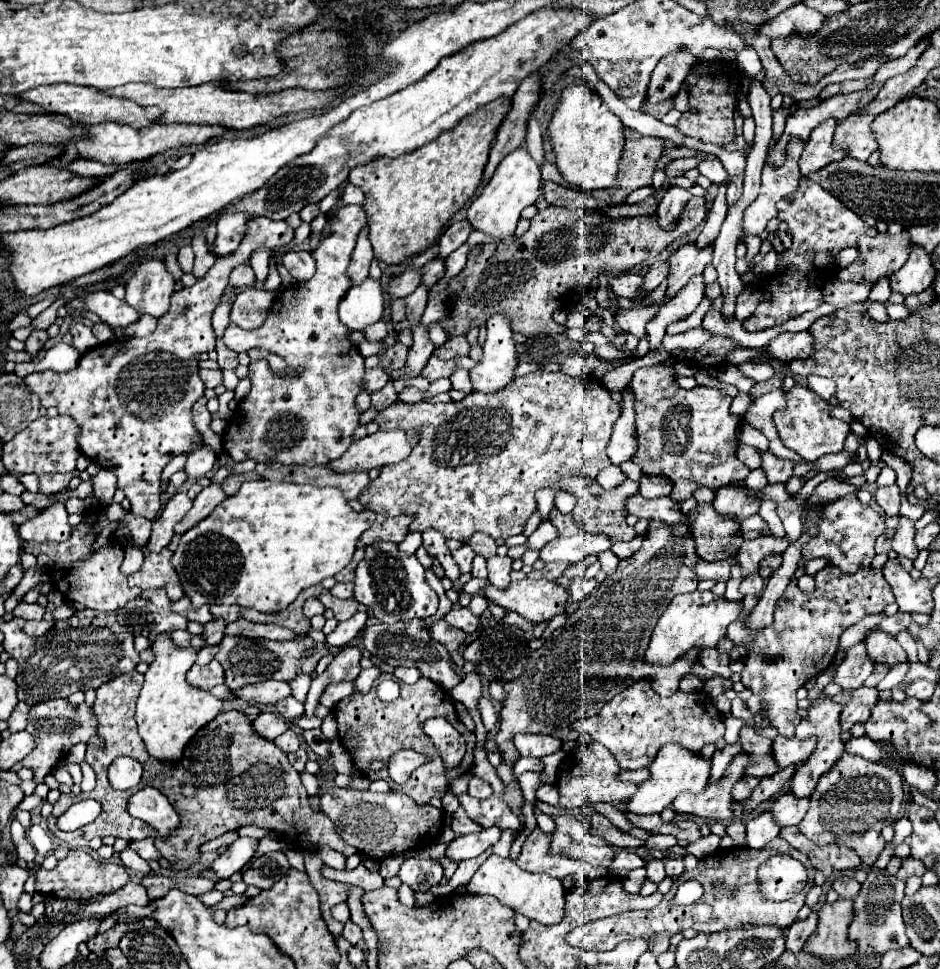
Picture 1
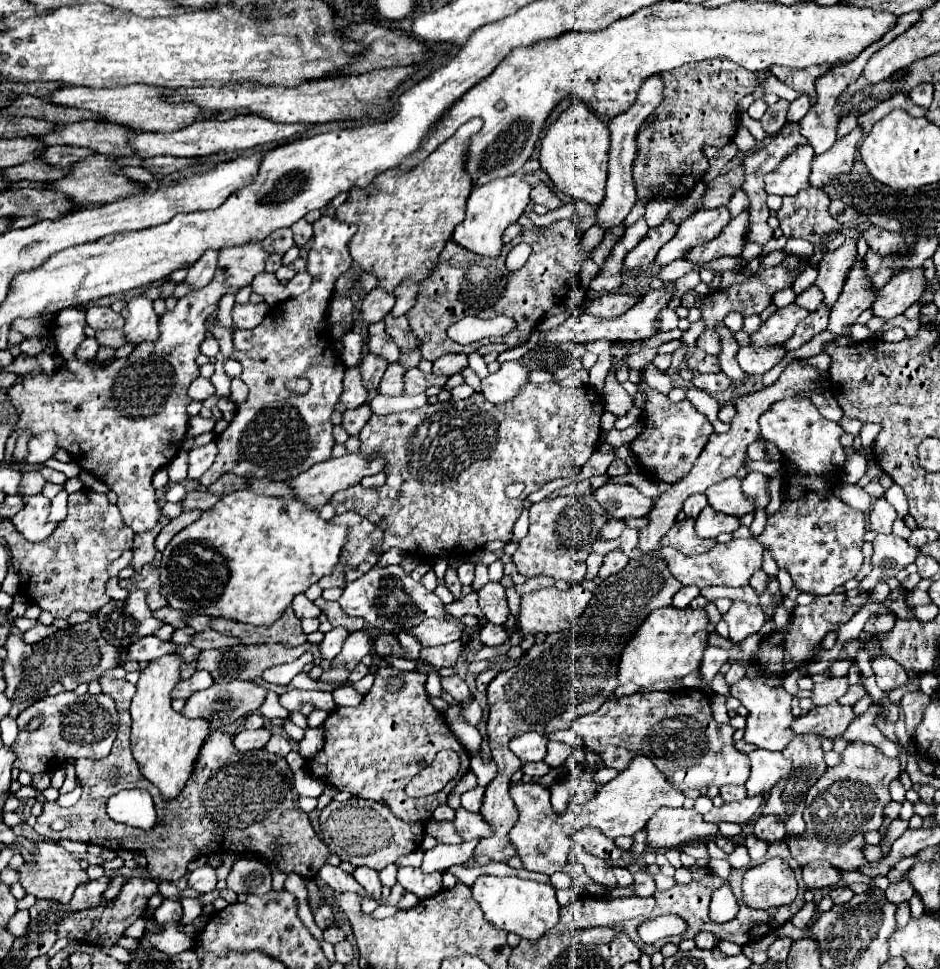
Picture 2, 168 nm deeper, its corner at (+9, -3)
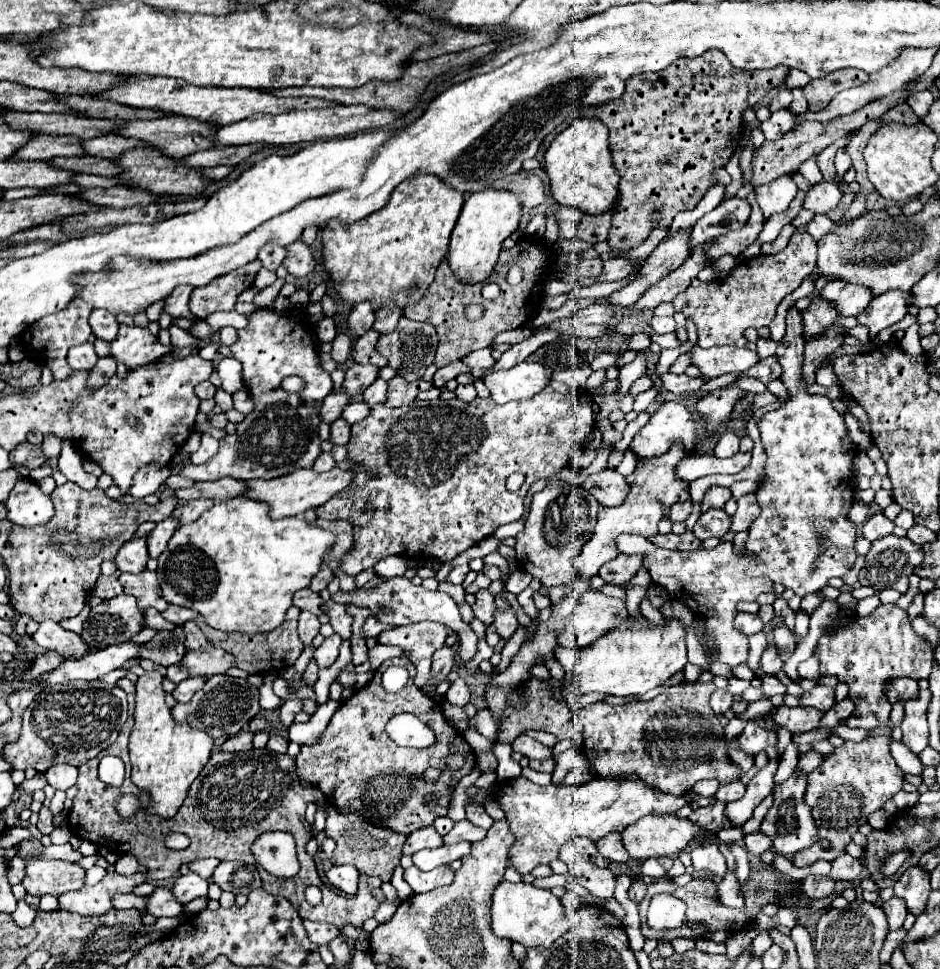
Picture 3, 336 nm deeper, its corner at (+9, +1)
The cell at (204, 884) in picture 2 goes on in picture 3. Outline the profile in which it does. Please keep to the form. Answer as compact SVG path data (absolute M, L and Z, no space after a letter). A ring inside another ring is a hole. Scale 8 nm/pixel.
M189 871L187 875L177 879L177 883L175 883L175 887L171 891L179 899L179 903L189 903L195 897L205 897L207 895L207 887L209 887L207 879L203 879L201 875Z

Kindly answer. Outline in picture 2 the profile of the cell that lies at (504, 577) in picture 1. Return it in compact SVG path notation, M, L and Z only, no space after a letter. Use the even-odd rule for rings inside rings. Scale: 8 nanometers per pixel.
M487 583L479 591L479 607L483 615L489 619L489 623L495 623L501 627L507 623L507 617L509 617L507 595L499 583Z

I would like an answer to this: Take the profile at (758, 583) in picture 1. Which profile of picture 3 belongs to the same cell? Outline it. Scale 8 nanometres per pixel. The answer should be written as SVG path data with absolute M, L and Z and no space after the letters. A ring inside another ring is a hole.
M737 613L733 625L735 629L743 631L745 635L753 635L763 629L763 621L759 619L759 615L753 615L753 613Z

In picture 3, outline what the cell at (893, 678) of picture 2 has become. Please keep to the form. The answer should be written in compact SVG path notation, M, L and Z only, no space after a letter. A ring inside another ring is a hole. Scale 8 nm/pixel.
M893 679L891 683L885 683L885 695L889 699L889 703L897 703L899 699L903 701L909 701L909 699L917 699L919 697L919 687L917 687L917 681L913 679Z

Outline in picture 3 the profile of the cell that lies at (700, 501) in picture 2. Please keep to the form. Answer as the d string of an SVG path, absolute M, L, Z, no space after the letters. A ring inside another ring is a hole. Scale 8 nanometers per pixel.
M691 499L687 503L675 503L671 507L671 521L685 521L691 515Z

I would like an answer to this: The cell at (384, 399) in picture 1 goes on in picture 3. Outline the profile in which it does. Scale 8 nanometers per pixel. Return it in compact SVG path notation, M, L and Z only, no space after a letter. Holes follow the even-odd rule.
M339 417L335 423L331 423L331 441L335 445L347 445L349 437L351 437L351 425L343 417Z

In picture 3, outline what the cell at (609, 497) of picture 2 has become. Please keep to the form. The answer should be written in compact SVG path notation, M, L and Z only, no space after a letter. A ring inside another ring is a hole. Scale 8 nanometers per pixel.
M605 469L601 473L589 475L583 483L585 491L589 491L603 507L619 507L623 499L627 497L629 483L625 481L623 475L619 475L613 469Z

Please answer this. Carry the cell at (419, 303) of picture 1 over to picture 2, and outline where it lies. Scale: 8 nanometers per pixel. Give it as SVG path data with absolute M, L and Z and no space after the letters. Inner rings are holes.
M387 315L387 317L385 317L385 327L387 327L387 333L391 335L391 339L397 343L397 347L399 347L401 353L409 355L413 349L421 347L421 343L415 343L417 337L415 337L415 333L413 333L411 327L409 327L407 317Z

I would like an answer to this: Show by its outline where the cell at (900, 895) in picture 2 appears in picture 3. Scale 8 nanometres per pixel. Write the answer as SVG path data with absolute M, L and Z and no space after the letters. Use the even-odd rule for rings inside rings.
M891 897L889 901L883 903L883 909L887 911L887 919L889 919L889 927L891 929L903 927L903 921L905 921L905 915L907 915L907 907L905 907L905 903L901 899Z

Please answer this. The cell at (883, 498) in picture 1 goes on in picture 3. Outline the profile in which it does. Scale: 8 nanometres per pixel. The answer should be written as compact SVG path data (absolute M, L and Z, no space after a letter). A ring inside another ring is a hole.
M883 511L875 513L869 517L869 521L865 521L863 529L861 529L861 535L869 541L875 541L875 539L881 539L885 535L891 535L893 533L893 521L889 521Z

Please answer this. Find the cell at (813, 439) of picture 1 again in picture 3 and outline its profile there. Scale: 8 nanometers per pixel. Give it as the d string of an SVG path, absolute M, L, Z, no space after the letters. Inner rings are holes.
M789 309L787 313L787 333L779 341L777 357L781 363L783 383L789 391L791 401L775 411L769 411L759 421L763 449L767 453L767 475L757 489L757 501L761 505L761 515L749 527L747 549L759 559L759 565L751 567L751 575L767 575L773 583L791 587L799 597L815 593L827 585L831 577L843 577L855 565L855 539L857 525L849 519L849 509L855 499L855 481L851 479L851 463L855 457L855 445L851 443L843 415L837 413L827 397L807 395L801 383L801 363L803 363L803 325L801 311Z

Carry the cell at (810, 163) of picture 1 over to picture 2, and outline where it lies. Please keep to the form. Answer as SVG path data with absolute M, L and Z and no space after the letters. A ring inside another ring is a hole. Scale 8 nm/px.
M803 145L795 149L781 165L765 175L765 191L767 195L781 195L791 197L799 191L807 189L807 179L811 175L811 161L813 149L811 145Z

